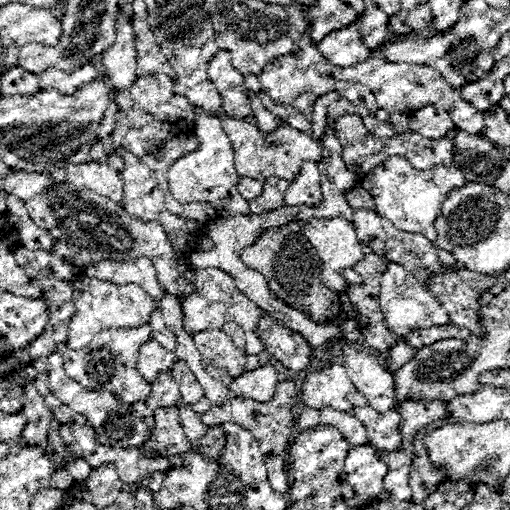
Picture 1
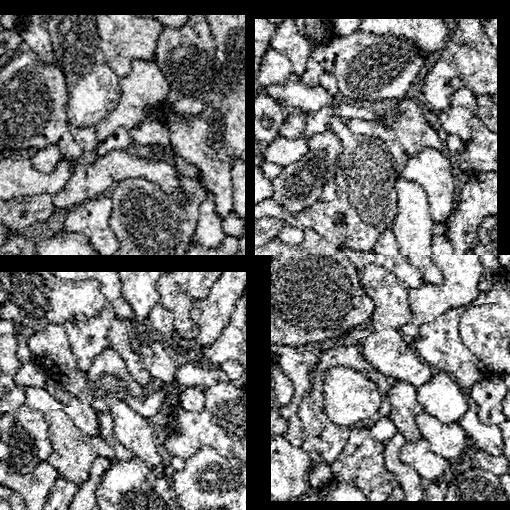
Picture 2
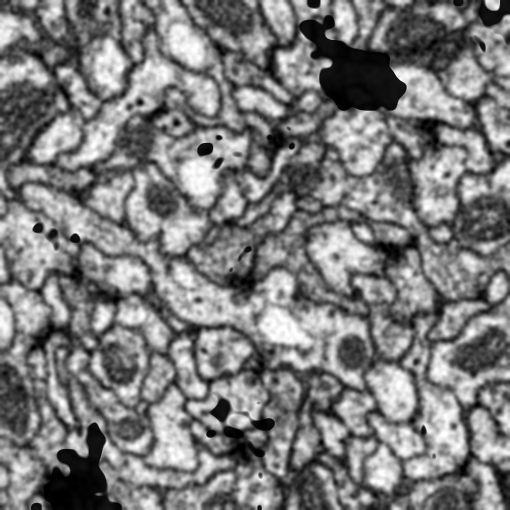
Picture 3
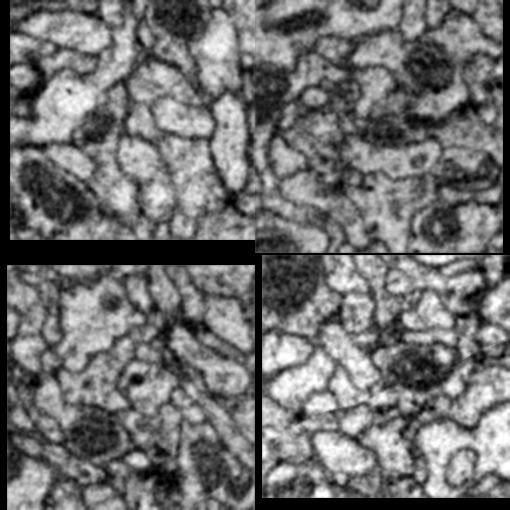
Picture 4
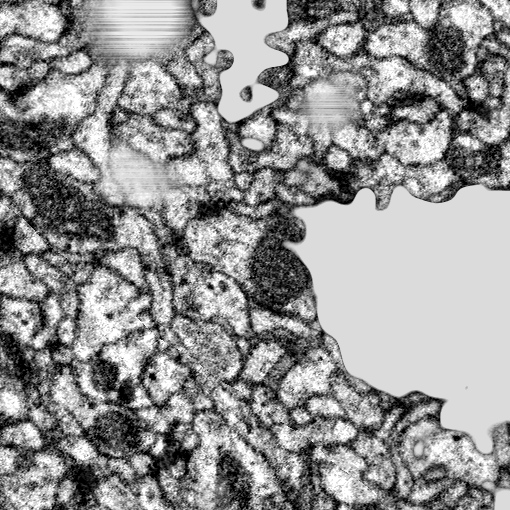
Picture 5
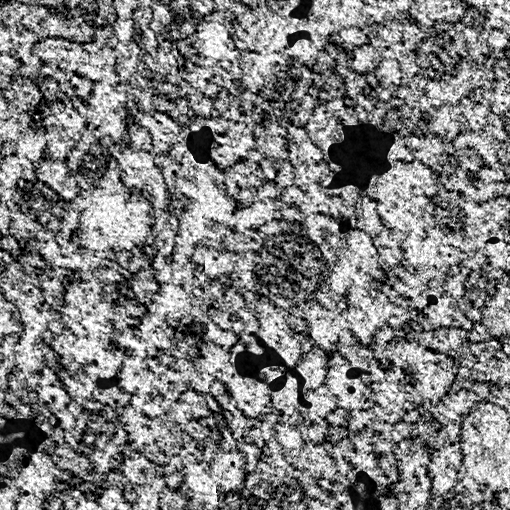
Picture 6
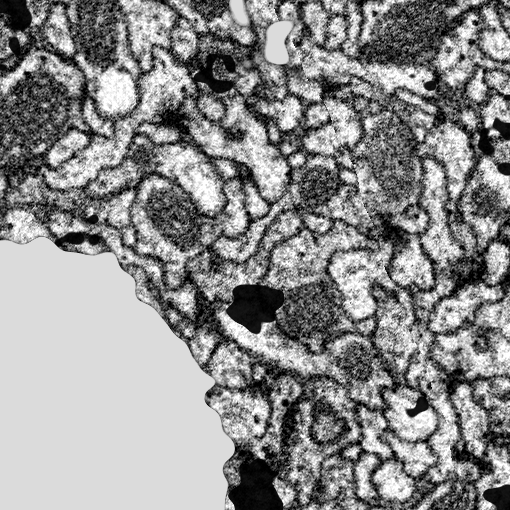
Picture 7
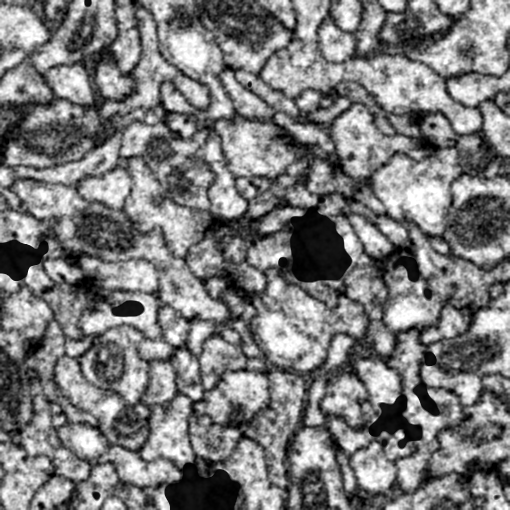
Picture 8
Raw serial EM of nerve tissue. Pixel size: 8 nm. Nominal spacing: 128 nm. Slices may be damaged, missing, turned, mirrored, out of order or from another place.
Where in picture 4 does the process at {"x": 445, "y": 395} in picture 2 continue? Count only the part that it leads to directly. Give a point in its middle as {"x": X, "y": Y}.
{"x": 358, "y": 362}

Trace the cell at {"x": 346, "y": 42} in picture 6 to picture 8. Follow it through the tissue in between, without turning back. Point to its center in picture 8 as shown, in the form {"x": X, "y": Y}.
{"x": 336, "y": 46}

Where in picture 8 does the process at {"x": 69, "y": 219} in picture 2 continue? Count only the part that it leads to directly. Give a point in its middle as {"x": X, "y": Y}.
{"x": 114, "y": 188}

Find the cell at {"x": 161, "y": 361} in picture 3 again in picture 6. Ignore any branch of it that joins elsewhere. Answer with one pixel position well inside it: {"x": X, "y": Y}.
{"x": 158, "y": 439}

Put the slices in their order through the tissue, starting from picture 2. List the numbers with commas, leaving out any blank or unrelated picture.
2, 7, 3, 8, 1, 5, 4, 6

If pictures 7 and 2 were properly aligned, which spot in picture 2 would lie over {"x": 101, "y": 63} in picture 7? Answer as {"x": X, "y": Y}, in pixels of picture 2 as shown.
{"x": 75, "y": 68}

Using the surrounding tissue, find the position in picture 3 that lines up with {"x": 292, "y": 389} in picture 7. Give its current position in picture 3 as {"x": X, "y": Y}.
{"x": 288, "y": 377}

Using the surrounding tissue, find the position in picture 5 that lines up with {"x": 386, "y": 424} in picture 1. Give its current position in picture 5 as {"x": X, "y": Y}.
{"x": 377, "y": 415}

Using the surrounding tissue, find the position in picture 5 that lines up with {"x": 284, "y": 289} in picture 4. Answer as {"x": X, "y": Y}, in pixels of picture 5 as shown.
{"x": 278, "y": 287}

